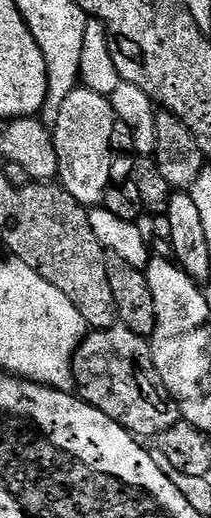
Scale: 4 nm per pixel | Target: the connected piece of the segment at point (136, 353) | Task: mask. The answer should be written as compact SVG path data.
M118 323L113 329L98 329L84 338L73 355L71 377L75 385L77 381L76 392L81 400L103 411L103 415L122 425L127 432L134 435L142 435L141 433L156 435L161 430L169 428L171 418L167 410L157 409L156 403L149 401L149 377L145 372L150 372L150 361L150 342L144 336L132 333L125 325Z

